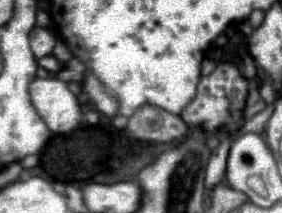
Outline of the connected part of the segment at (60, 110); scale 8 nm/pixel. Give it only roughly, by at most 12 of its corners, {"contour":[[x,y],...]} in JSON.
{"contour":[[34,78],[30,98],[54,134],[72,132],[82,110],[68,82]]}

